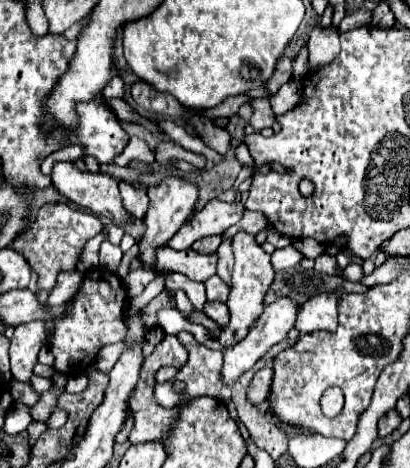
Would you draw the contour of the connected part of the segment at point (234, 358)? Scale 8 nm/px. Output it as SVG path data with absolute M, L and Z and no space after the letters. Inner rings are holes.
M279 298L277 302L265 306L265 312L263 312L261 318L255 322L255 328L251 328L251 332L249 332L239 344L235 344L235 346L231 346L231 348L225 350L225 364L223 364L223 368L221 368L221 380L223 380L223 384L231 386L243 372L247 372L259 358L263 358L265 352L267 352L273 344L281 342L281 340L287 336L287 332L295 326L297 308L299 308L299 306L293 304L289 298Z

